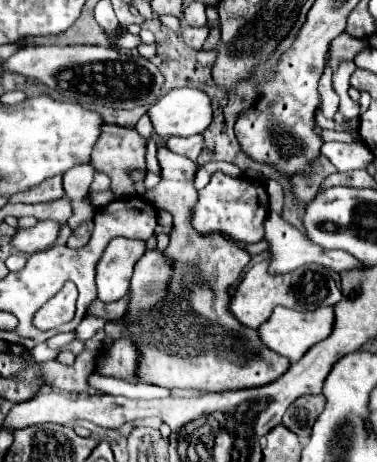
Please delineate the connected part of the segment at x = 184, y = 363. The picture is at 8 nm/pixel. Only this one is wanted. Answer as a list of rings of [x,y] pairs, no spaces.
[[[152,134],[150,138],[158,146],[162,180],[154,190],[148,190],[144,198],[150,200],[150,204],[154,204],[156,208],[164,208],[174,216],[174,230],[170,234],[170,244],[164,250],[164,256],[170,260],[172,276],[170,276],[168,294],[164,296],[164,300],[160,300],[150,312],[142,314],[140,320],[134,320],[134,324],[132,320],[126,320],[126,318],[106,322],[104,326],[106,342],[110,344],[110,340],[118,340],[124,334],[130,334],[130,340],[138,350],[138,368],[136,368],[138,380],[146,384],[156,384],[162,388],[196,388],[202,392],[224,392],[224,390],[238,390],[238,388],[254,388],[254,386],[262,386],[262,384],[270,384],[272,380],[278,380],[282,372],[286,372],[288,360],[272,352],[270,348],[266,348],[260,340],[258,330],[252,330],[240,324],[228,308],[232,300],[230,288],[238,282],[242,270],[250,262],[250,254],[242,246],[238,246],[236,240],[226,238],[224,234],[198,236],[198,232],[190,228],[190,208],[198,200],[198,192],[194,188],[198,166],[196,162],[186,160],[186,156],[178,156],[170,152],[164,144],[164,138],[160,138],[158,134]]]

